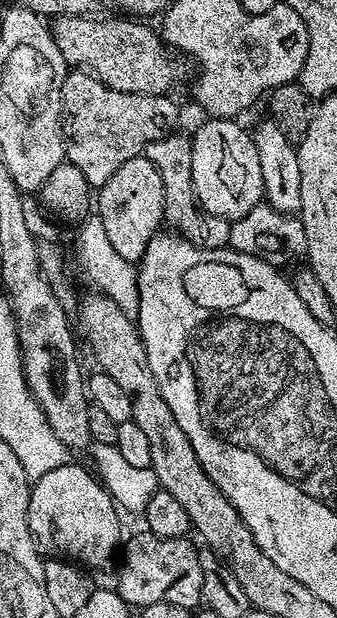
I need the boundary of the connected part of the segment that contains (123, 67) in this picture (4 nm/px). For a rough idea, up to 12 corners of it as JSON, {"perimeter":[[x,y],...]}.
{"perimeter":[[55,18],[73,70],[168,95],[187,60],[136,19]]}

